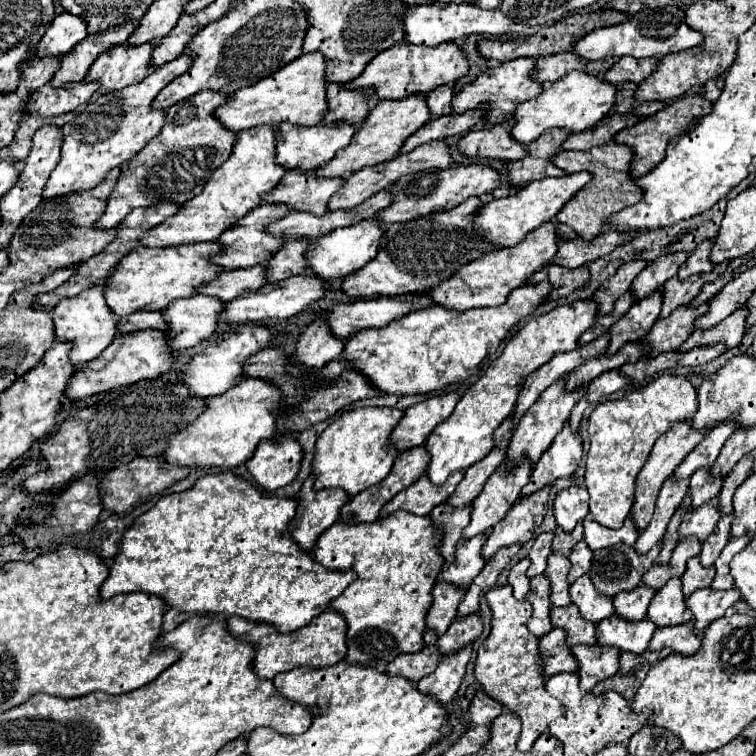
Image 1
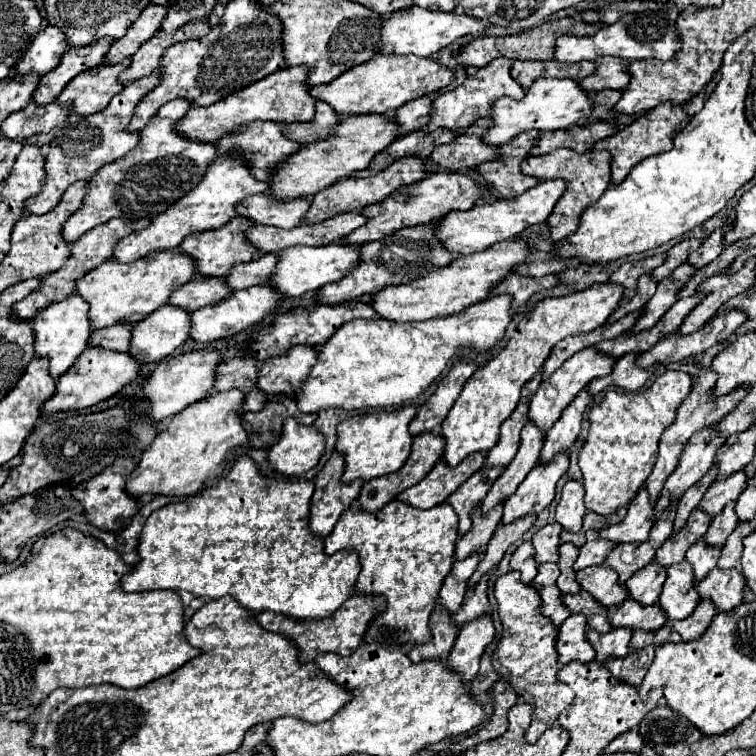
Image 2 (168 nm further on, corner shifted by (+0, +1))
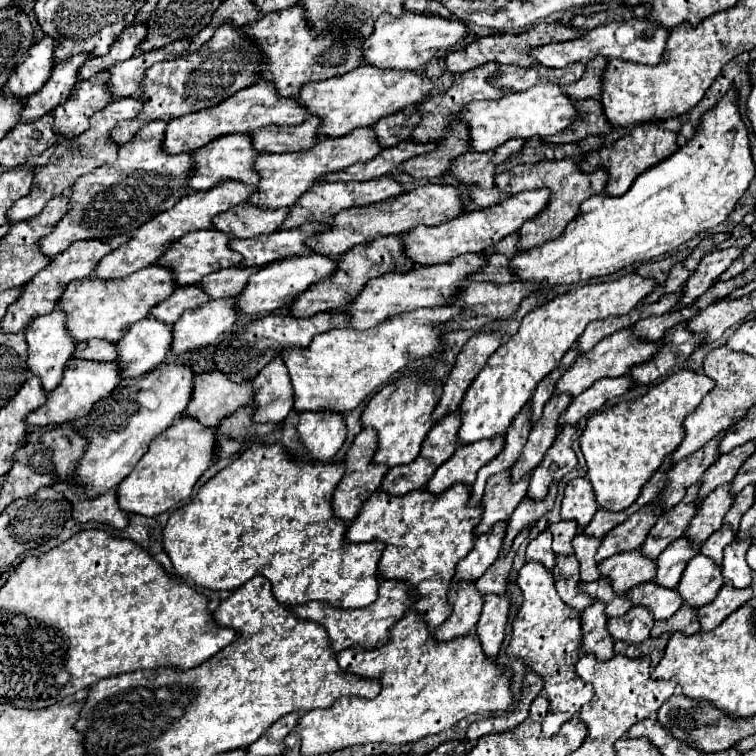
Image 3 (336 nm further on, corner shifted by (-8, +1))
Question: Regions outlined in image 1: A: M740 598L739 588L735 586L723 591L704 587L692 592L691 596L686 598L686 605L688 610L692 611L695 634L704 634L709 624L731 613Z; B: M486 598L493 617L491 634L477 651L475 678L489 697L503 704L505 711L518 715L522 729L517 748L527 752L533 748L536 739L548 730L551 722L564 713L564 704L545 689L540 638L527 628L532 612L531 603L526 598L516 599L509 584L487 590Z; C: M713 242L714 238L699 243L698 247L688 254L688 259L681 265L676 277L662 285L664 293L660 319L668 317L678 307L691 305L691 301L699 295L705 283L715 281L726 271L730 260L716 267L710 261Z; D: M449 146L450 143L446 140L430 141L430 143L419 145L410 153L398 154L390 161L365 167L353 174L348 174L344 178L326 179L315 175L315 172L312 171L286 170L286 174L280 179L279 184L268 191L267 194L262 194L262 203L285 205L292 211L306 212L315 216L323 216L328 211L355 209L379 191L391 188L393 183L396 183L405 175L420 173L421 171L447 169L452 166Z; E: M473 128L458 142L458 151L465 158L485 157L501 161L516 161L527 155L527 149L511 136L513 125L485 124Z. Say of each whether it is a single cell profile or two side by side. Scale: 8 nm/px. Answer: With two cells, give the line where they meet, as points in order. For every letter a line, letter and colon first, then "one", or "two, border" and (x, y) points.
A: one
B: one
C: two, border (715, 267), (707, 273), (691, 274), (684, 279), (676, 276)
D: two, border (345, 177), (342, 185), (326, 203), (328, 210)
E: one

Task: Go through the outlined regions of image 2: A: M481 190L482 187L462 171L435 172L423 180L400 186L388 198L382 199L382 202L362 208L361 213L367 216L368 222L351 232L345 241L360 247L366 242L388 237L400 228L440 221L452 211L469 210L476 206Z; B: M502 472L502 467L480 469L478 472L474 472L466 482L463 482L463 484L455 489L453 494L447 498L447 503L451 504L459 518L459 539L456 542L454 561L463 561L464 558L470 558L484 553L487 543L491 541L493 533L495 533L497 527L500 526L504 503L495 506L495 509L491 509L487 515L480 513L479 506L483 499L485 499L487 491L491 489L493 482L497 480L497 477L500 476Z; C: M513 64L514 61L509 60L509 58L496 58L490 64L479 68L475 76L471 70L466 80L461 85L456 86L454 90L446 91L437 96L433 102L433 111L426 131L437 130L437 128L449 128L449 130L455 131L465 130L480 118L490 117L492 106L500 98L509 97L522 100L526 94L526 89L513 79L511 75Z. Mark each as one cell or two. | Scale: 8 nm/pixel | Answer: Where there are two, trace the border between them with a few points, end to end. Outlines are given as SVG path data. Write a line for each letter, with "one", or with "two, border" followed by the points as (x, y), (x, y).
A: one
B: two, border (478, 508), (471, 513), (470, 527), (459, 538)
C: one

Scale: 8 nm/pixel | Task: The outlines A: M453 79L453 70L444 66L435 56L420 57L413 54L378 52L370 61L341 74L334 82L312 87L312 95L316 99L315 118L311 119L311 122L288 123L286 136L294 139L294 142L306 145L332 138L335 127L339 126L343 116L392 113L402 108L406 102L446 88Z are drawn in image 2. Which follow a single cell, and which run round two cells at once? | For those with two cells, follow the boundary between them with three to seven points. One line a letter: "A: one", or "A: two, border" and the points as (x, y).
A: two, border (316, 100), (323, 99), (342, 116)

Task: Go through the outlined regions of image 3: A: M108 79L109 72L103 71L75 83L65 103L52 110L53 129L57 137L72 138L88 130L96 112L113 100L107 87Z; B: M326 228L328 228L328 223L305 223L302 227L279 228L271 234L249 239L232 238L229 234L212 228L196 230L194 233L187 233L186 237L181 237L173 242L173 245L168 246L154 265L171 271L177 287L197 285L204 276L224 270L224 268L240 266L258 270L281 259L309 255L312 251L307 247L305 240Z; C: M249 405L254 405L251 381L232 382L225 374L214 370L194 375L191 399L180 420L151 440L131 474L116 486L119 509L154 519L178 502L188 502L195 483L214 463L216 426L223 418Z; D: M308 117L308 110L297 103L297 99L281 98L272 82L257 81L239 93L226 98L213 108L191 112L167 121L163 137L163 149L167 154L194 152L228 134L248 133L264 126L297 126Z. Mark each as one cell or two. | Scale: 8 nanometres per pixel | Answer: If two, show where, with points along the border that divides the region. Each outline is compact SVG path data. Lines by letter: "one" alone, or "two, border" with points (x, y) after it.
A: one
B: two, border (232, 238), (227, 244), (242, 257), (239, 262), (240, 265)
C: two, border (182, 417), (193, 417), (201, 424), (215, 428)
D: one

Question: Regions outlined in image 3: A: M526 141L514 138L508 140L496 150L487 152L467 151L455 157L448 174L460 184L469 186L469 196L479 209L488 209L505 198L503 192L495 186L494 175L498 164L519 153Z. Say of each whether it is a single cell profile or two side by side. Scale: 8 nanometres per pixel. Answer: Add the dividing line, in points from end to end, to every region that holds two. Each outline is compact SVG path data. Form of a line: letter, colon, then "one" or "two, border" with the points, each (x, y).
A: one

